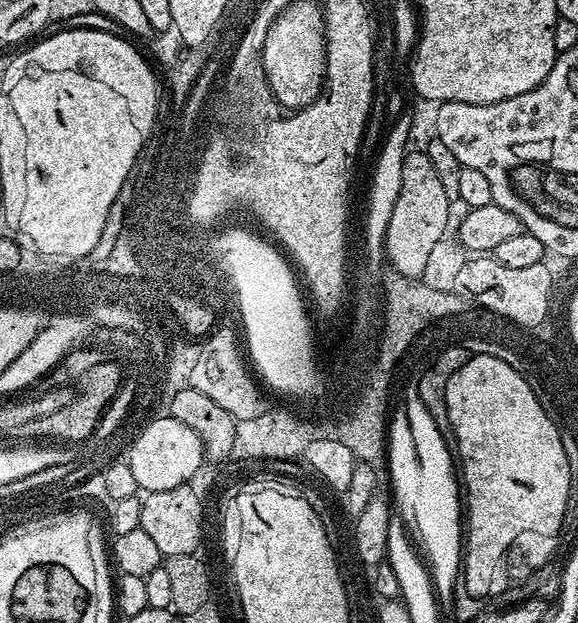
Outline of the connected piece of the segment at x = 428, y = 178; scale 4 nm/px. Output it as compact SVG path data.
M409 151L402 162L401 193L398 194L398 200L394 205L394 212L390 217L389 228L386 230L384 238L386 260L391 267L400 271L402 275L415 278L423 277L430 252L449 231L447 226L448 203L446 190L442 190L442 181L438 179L438 173L434 170L434 162L430 162L427 151Z

